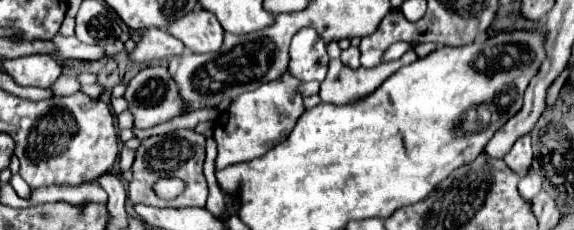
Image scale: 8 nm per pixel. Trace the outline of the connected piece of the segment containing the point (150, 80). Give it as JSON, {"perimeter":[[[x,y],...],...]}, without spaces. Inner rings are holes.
{"perimeter":[[[148,66],[142,72],[138,72],[130,82],[128,90],[124,94],[128,100],[128,110],[134,114],[134,126],[136,128],[152,128],[156,124],[162,124],[166,120],[172,120],[182,114],[182,108],[186,108],[186,102],[180,98],[178,84],[174,84],[174,78],[168,72],[168,66]]]}

